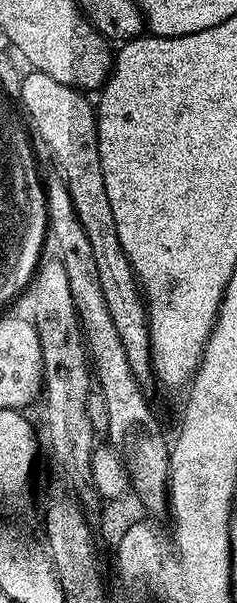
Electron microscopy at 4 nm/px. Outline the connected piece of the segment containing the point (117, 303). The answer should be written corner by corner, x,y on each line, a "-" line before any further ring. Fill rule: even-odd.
29,70
21,78
20,103
27,116
29,111
42,142
49,147
61,171
58,172
60,179
64,180
71,194
75,214
79,214
79,222
83,222
83,230
87,230
91,250
95,250
103,302
107,302
107,310
111,310
111,322
115,322
115,330
123,341
123,350
127,350
127,366
131,366
131,374
137,383
147,386
155,380
153,347
149,341
149,313
134,270
119,242
115,214
111,214
111,202
107,200
107,186
103,182
103,166
97,145
97,113
91,100
89,104
85,96
88,95
84,91
55,82
55,78
47,78
47,74
42,72

